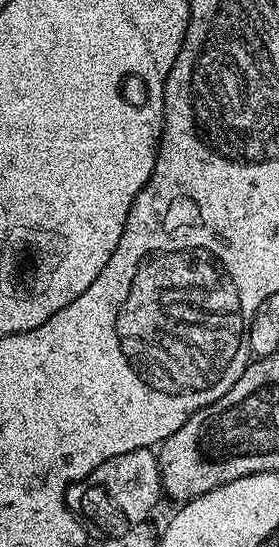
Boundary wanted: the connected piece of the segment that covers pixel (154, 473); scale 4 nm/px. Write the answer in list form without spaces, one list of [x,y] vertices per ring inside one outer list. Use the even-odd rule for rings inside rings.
[[[140,447],[131,453],[119,453],[119,457],[103,461],[103,465],[96,467],[87,478],[73,483],[65,491],[65,504],[82,520],[95,518],[98,507],[101,511],[118,511],[129,525],[144,524],[160,499],[163,499],[163,488],[159,455],[148,447]]]

